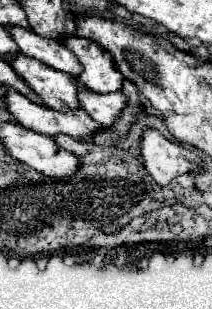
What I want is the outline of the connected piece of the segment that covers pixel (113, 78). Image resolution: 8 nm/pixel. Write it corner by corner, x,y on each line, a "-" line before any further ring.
66,38
62,40
66,48
70,48
82,62
84,72
80,80
98,94
110,94
122,90
124,76
120,74
114,58
100,44
86,38

